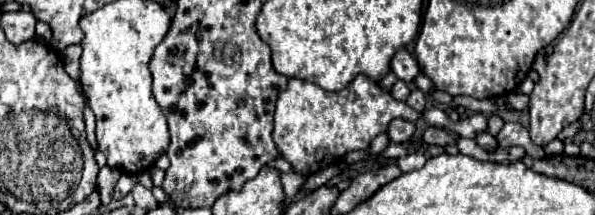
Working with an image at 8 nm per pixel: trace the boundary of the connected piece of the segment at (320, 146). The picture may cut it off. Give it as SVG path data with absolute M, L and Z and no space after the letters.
M357 75L339 93L323 91L321 87L301 81L301 79L289 79L289 87L277 99L273 141L279 151L279 157L289 161L295 173L307 177L329 165L335 165L351 151L369 149L371 141L379 133L387 131L389 123L395 117L411 119L411 121L423 117L423 119L427 119L429 125L447 127L447 129L455 131L459 137L469 137L469 139L473 139L481 131L487 131L487 119L481 113L475 113L459 123L449 121L449 117L437 107L429 109L427 113L425 111L419 113L419 111L411 109L407 103L393 99L391 93L381 89L367 75Z

